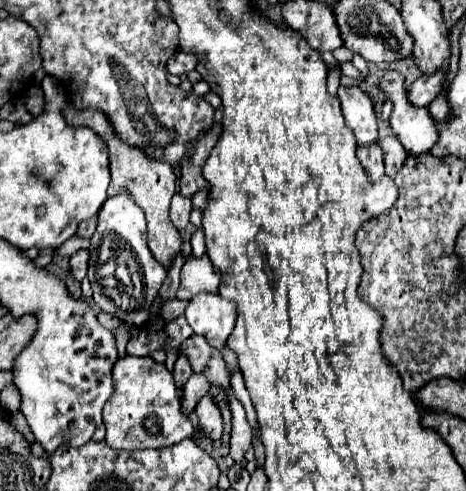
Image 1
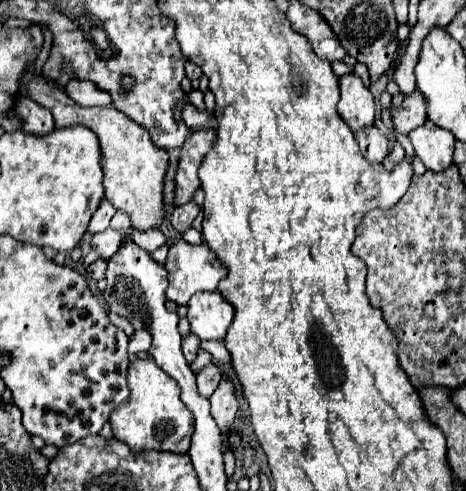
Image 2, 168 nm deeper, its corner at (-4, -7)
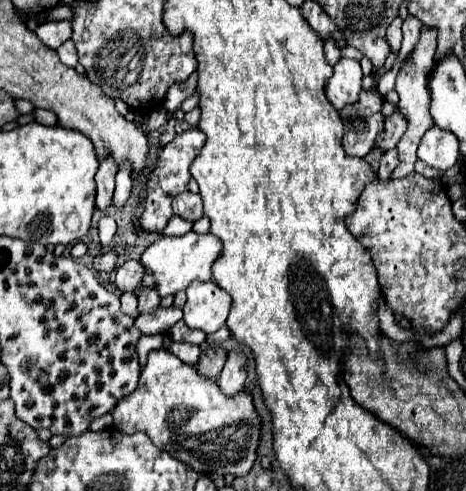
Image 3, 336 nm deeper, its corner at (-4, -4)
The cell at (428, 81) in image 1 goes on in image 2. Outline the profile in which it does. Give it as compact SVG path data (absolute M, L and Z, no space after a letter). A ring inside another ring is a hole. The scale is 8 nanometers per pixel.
M413 92L403 100L399 108L391 108L391 120L395 126L395 132L407 134L421 126L427 120L427 106L423 104L421 92Z

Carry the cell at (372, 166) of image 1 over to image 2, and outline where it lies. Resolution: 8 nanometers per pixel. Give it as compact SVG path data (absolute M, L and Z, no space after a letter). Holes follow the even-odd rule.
M369 126L363 128L359 132L355 132L355 140L359 144L361 154L369 160L369 162L383 162L387 156L387 138L381 134L381 130L377 126Z

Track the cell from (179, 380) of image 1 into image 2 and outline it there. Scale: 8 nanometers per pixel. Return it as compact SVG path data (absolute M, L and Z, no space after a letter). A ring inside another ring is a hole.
M189 334L183 338L183 354L187 358L187 362L191 364L197 356L197 350L199 350L199 338L195 334Z

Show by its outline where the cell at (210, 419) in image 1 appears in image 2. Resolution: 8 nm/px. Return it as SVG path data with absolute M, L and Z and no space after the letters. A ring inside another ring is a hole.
M223 376L219 388L209 400L211 400L211 416L219 424L219 430L227 432L237 414L237 398L235 398L233 382L227 376Z

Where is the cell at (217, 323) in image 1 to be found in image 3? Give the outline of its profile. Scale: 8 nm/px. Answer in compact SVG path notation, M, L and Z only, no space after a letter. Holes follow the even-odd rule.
M195 281L187 289L187 303L183 307L185 323L191 329L201 329L203 333L215 333L225 325L227 313L231 311L231 297L219 289L213 281Z

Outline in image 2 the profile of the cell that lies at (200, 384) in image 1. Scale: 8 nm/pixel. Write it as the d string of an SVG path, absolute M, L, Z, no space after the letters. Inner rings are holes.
M215 362L207 364L207 366L197 374L199 394L205 396L205 398L209 398L209 396L215 392L215 388L219 386L219 380L221 380L221 370L219 370L219 366L217 366Z

